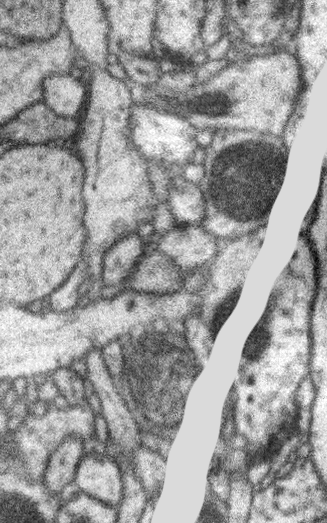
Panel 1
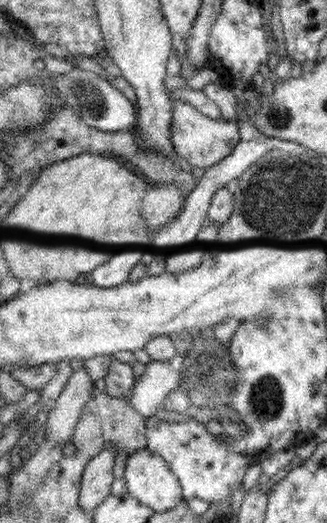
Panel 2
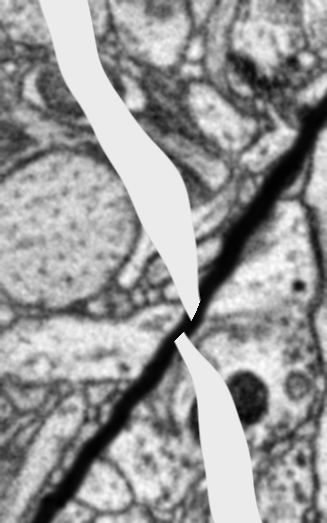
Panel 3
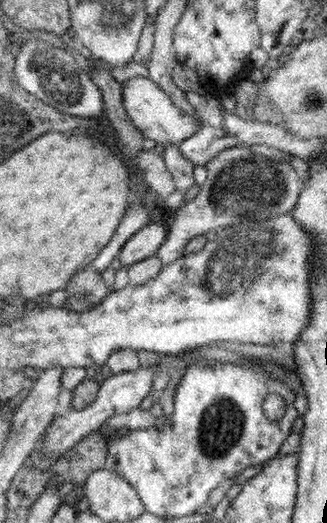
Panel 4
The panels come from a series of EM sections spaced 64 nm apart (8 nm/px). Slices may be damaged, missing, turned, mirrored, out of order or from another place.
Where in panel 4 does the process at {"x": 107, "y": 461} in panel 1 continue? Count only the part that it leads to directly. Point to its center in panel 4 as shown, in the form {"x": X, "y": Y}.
{"x": 111, "y": 498}

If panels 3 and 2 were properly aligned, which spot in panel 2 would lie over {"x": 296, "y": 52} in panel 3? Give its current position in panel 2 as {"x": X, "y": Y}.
{"x": 280, "y": 58}

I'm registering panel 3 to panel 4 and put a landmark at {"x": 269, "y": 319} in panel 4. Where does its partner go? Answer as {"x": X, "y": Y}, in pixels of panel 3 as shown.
{"x": 291, "y": 295}

